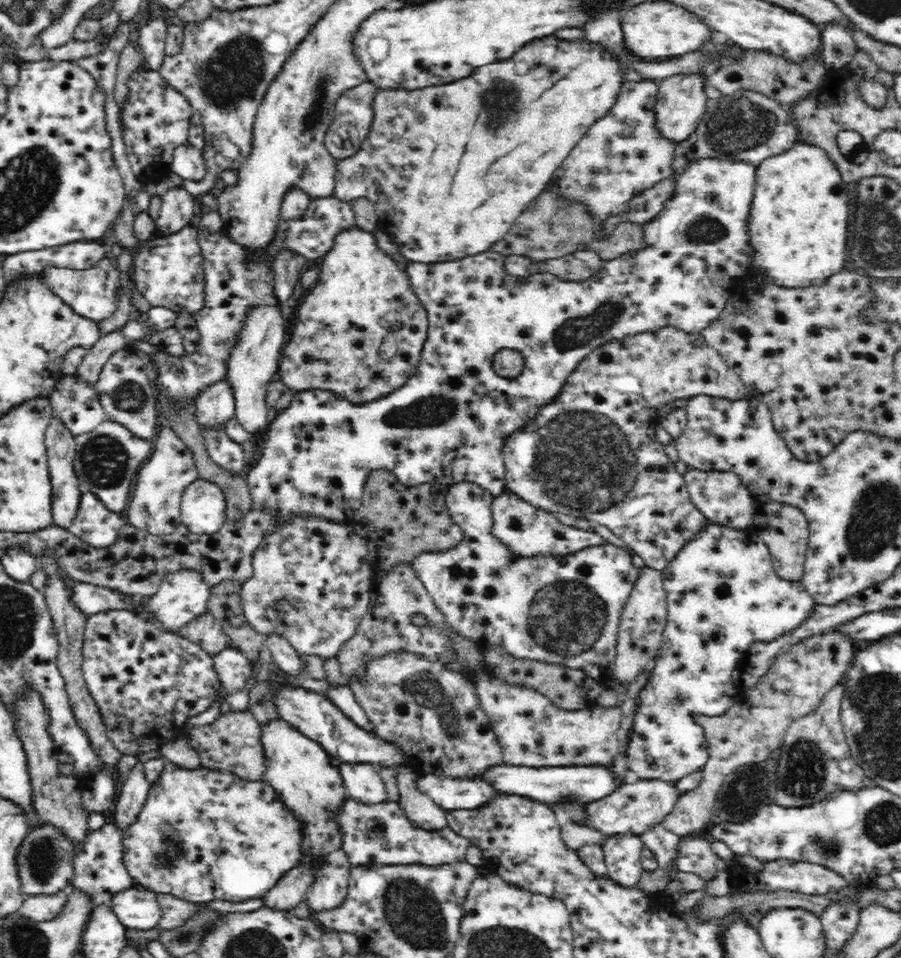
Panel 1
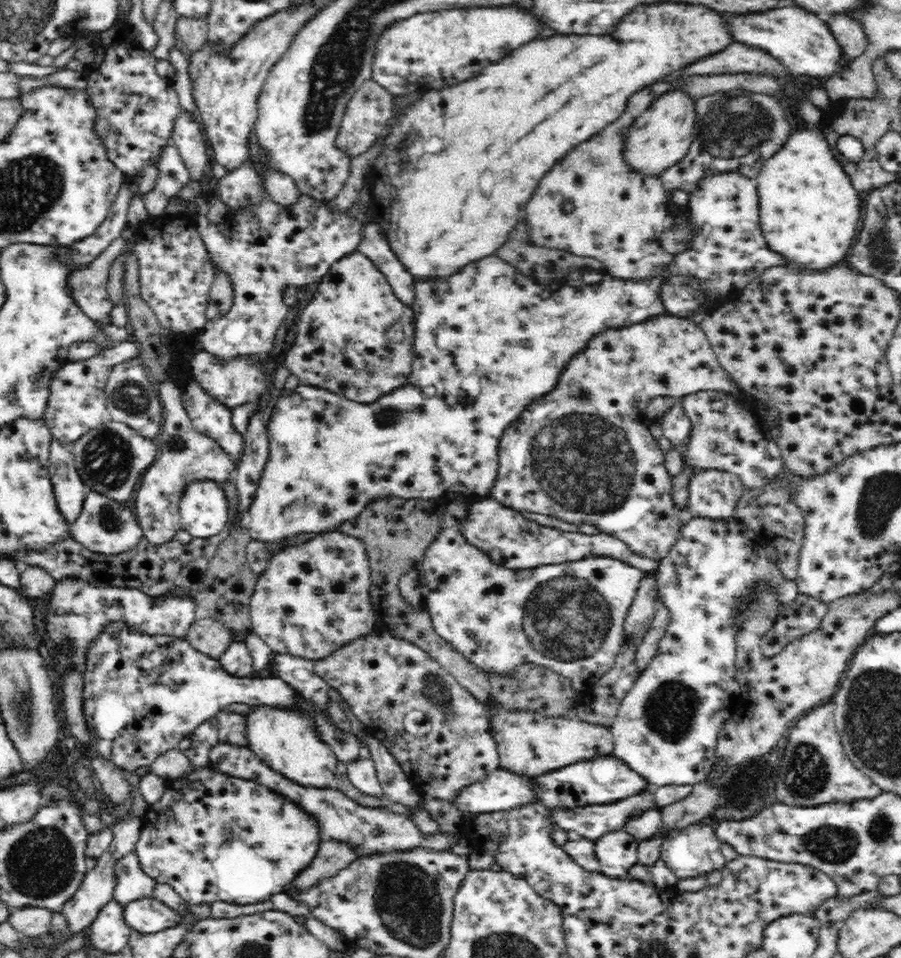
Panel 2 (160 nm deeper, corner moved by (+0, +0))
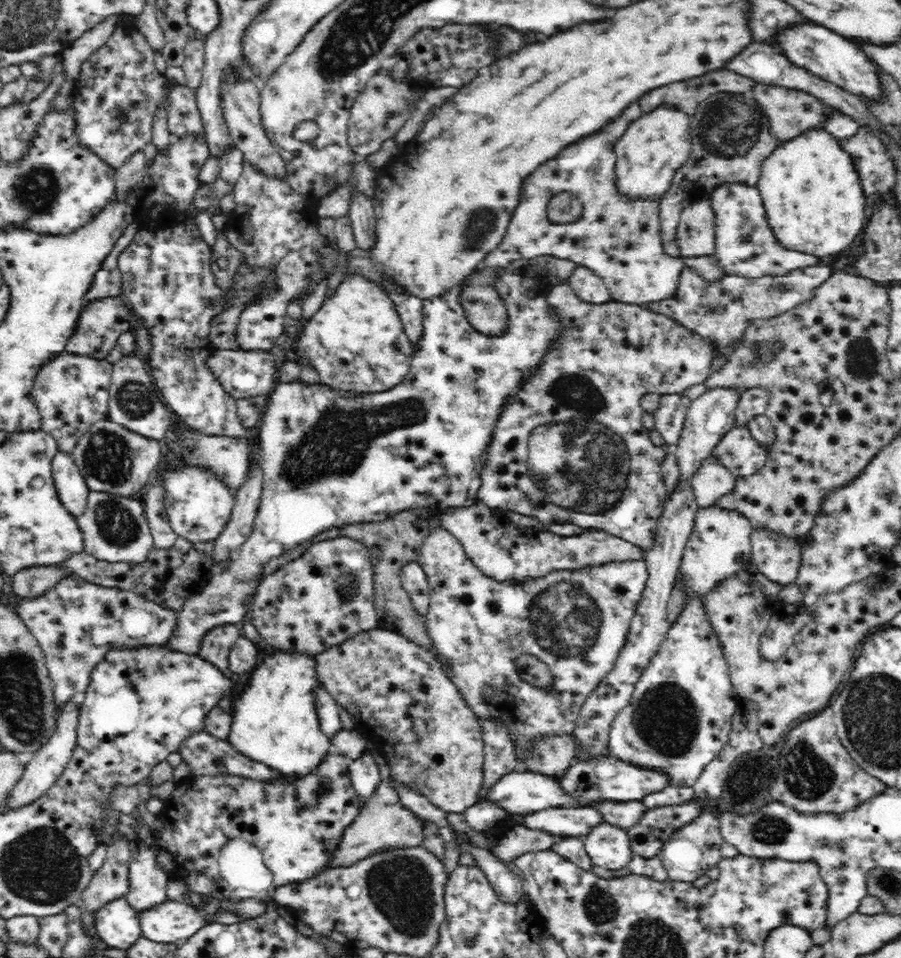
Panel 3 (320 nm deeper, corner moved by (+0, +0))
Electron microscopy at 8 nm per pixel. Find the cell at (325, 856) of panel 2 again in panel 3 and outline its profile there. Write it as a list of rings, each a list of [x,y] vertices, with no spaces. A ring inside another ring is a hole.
[[[380,764],[380,768],[382,768],[382,784],[378,784],[378,788],[372,796],[364,799],[356,820],[344,828],[342,836],[339,838],[334,852],[331,852],[323,870],[348,868],[374,853],[420,845],[419,842],[426,831],[422,826],[422,820],[399,803],[396,791],[389,785],[391,774],[388,774],[388,766]]]

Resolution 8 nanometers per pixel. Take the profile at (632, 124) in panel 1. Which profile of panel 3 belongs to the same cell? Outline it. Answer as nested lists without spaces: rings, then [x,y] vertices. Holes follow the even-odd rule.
[[[638,101],[630,103],[614,123],[597,134],[570,144],[560,152],[562,156],[558,156],[558,160],[550,160],[550,164],[538,168],[525,181],[526,194],[523,192],[504,240],[486,256],[481,269],[476,269],[461,282],[465,284],[462,288],[462,307],[479,332],[500,336],[506,330],[506,307],[493,287],[493,270],[509,267],[510,261],[516,259],[548,255],[572,260],[577,266],[590,268],[601,276],[612,300],[619,303],[648,307],[654,301],[672,296],[687,268],[682,257],[664,251],[660,201],[649,198],[632,200],[621,192],[616,180],[616,141],[642,113]],[[564,192],[580,200],[582,212],[574,222],[554,223],[548,217],[548,204],[552,196]]]

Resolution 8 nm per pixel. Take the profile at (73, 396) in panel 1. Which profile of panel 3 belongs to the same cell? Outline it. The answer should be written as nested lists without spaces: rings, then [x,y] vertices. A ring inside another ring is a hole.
[[[68,352],[58,354],[42,366],[34,384],[34,401],[40,411],[41,428],[49,432],[57,442],[58,451],[68,454],[74,450],[79,438],[94,424],[109,418],[109,386],[113,364],[108,359],[95,359],[88,355],[74,355]]]

